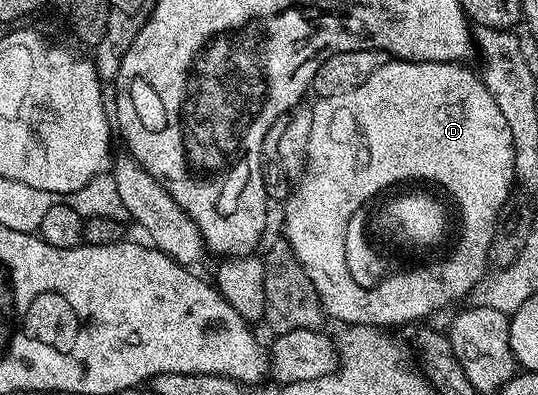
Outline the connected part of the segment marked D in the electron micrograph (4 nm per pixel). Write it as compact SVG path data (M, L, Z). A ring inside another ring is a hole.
M392 59L392 60L391 60L391 61L390 61L390 62L389 62L389 63L387 63L387 64L386 64L386 65L382 65L382 69L378 69L378 70L376 70L376 72L375 72L375 73L373 73L373 74L372 74L372 76L371 76L371 77L366 77L366 81L362 81L362 85L361 85L361 86L360 86L360 87L355 87L355 88L354 88L354 89L350 89L350 90L349 90L349 91L347 91L347 92L346 92L346 93L338 93L338 94L337 94L337 95L335 95L335 96L334 96L334 97L326 97L326 98L325 98L325 99L321 99L321 98L317 98L317 99L316 99L316 100L315 100L315 102L316 102L316 103L314 103L314 106L313 106L313 107L312 107L312 116L313 116L313 117L314 117L314 126L312 126L312 127L311 127L311 128L310 128L310 145L309 145L309 146L308 146L308 165L307 165L307 168L306 168L306 170L305 170L305 172L304 172L304 174L303 174L303 175L301 175L301 176L300 176L300 178L299 178L299 180L298 180L298 182L297 182L297 183L296 183L296 184L295 184L295 187L294 187L294 190L293 190L293 191L292 191L292 192L291 192L291 194L289 194L289 196L288 196L288 198L287 198L287 200L286 200L286 202L285 202L285 203L284 203L284 204L283 204L283 207L282 207L282 210L284 210L284 231L282 231L282 235L283 235L283 238L285 238L285 239L287 239L287 241L288 241L288 244L289 244L289 245L290 245L290 249L294 249L294 257L298 257L298 261L299 261L299 262L300 262L300 264L301 264L301 265L302 265L302 269L306 269L306 277L310 277L310 281L314 281L314 289L318 289L318 297L319 297L319 298L320 298L320 300L321 300L321 301L322 301L322 305L323 305L323 306L324 306L324 313L325 313L325 316L327 316L327 318L328 318L328 319L329 319L329 320L332 320L332 319L337 319L337 321L338 321L338 322L340 322L340 325L355 325L355 324L357 324L357 323L362 323L362 324L366 324L366 325L367 325L367 326L368 326L368 327L379 327L379 328L381 328L381 329L393 329L393 328L392 328L392 327L396 327L396 326L398 326L398 325L399 325L399 323L416 323L416 322L417 322L417 323L416 323L416 324L419 324L419 323L420 323L420 322L421 322L421 321L424 321L424 320L420 320L420 321L419 321L419 319L424 319L424 318L426 318L426 317L427 317L427 315L432 315L432 314L434 314L434 313L435 313L435 311L440 311L440 310L442 310L442 309L443 309L443 307L448 307L448 306L450 306L450 305L451 305L451 303L456 303L456 302L458 302L458 301L459 301L459 299L460 299L460 298L462 298L462 297L463 297L463 295L464 295L464 298L465 298L465 297L468 297L468 296L471 296L471 293L472 293L472 291L473 291L473 290L474 290L474 288L475 288L475 287L476 287L476 285L477 285L477 283L479 283L479 282L480 282L480 280L481 280L481 279L483 279L483 278L484 278L484 276L485 276L485 274L486 274L486 272L487 272L487 271L488 271L488 270L489 270L489 267L490 267L490 264L489 264L489 262L488 262L488 254L489 254L489 253L490 253L490 241L494 241L494 229L495 229L495 228L496 228L496 222L497 222L497 221L498 221L498 220L500 220L500 216L501 216L501 214L502 214L502 212L503 212L503 210L504 210L504 208L505 208L505 206L506 206L506 204L507 204L507 203L508 203L508 202L509 202L509 199L508 199L508 194L510 194L510 193L511 193L511 191L514 191L514 184L515 184L515 182L516 182L516 170L515 170L515 169L514 169L514 145L513 145L513 144L512 144L512 138L511 138L511 137L510 137L510 125L506 125L506 117L502 117L502 109L498 109L498 104L496 104L496 103L495 103L495 101L494 101L494 97L490 97L490 89L486 89L486 85L485 85L485 84L484 84L484 81L483 81L483 79L481 79L481 78L480 78L480 76L479 76L479 74L477 74L477 72L476 72L476 71L475 71L475 70L473 70L473 68L472 68L472 71L471 71L471 69L470 69L470 68L468 68L468 65L465 65L465 64L464 64L464 63L439 63L439 62L438 62L438 61L418 61L418 62L417 62L417 63L415 63L415 62L414 62L414 61L406 61L406 60L405 60L405 59ZM368 203L369 203L369 205L370 205L370 206L372 206L372 215L373 215L373 217L374 217L374 218L376 218L376 219L372 219L372 220L368 220L368 219L363 219L363 217L362 217L362 216L360 216L360 215L356 215L356 214L358 214L358 213L359 213L359 211L364 211L364 210L366 210L366 209L367 209L367 207L368 207Z

